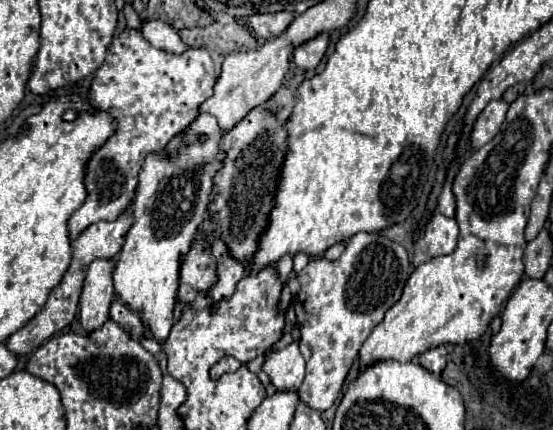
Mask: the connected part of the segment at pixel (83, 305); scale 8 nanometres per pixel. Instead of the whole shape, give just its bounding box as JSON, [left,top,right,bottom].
[80,259,116,331]

